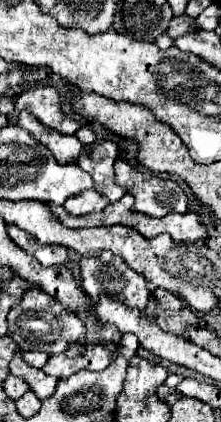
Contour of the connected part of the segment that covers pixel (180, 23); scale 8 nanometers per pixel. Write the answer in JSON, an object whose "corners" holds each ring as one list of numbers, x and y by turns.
{"corners":[[174,16,172,20,170,20,170,28,168,28,168,36,172,38,172,40,176,40,178,36,184,36,184,34,190,34,190,32,196,32,196,30,200,30,198,26,196,26,196,20,192,20,192,18,188,18,188,16]]}

